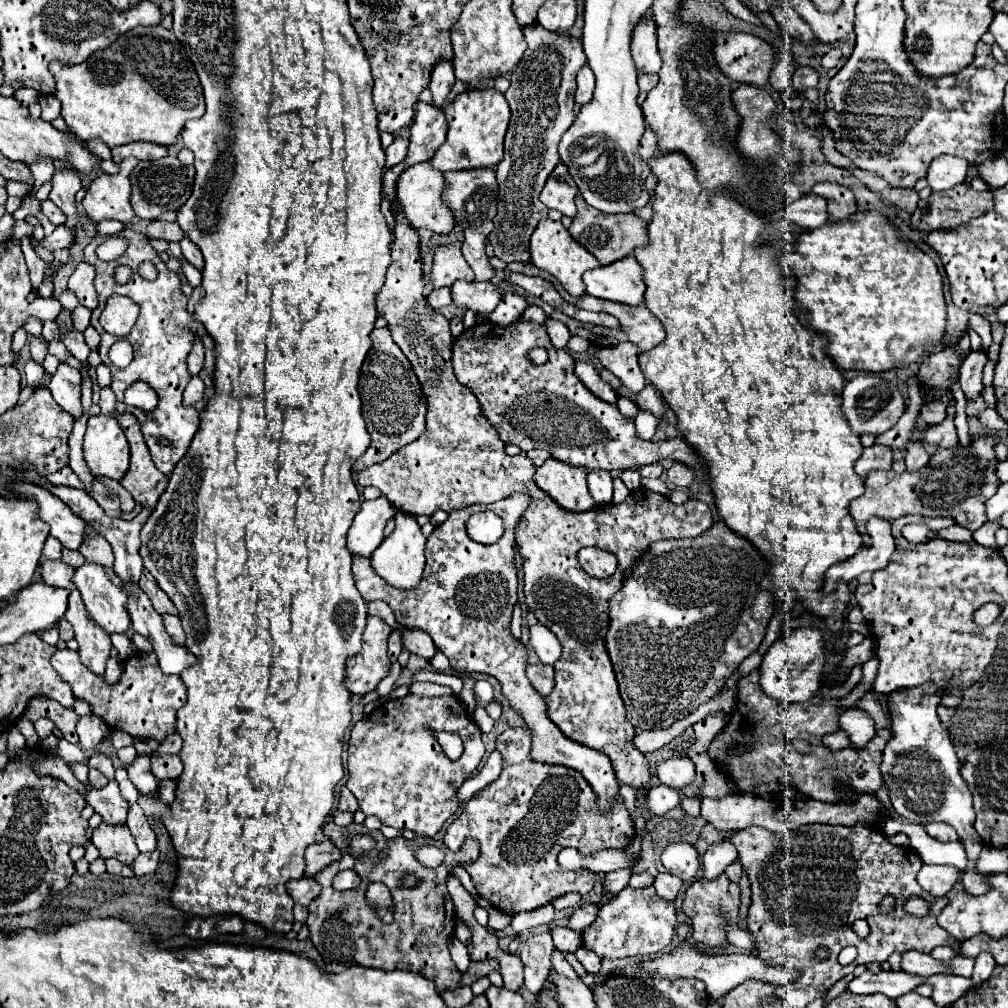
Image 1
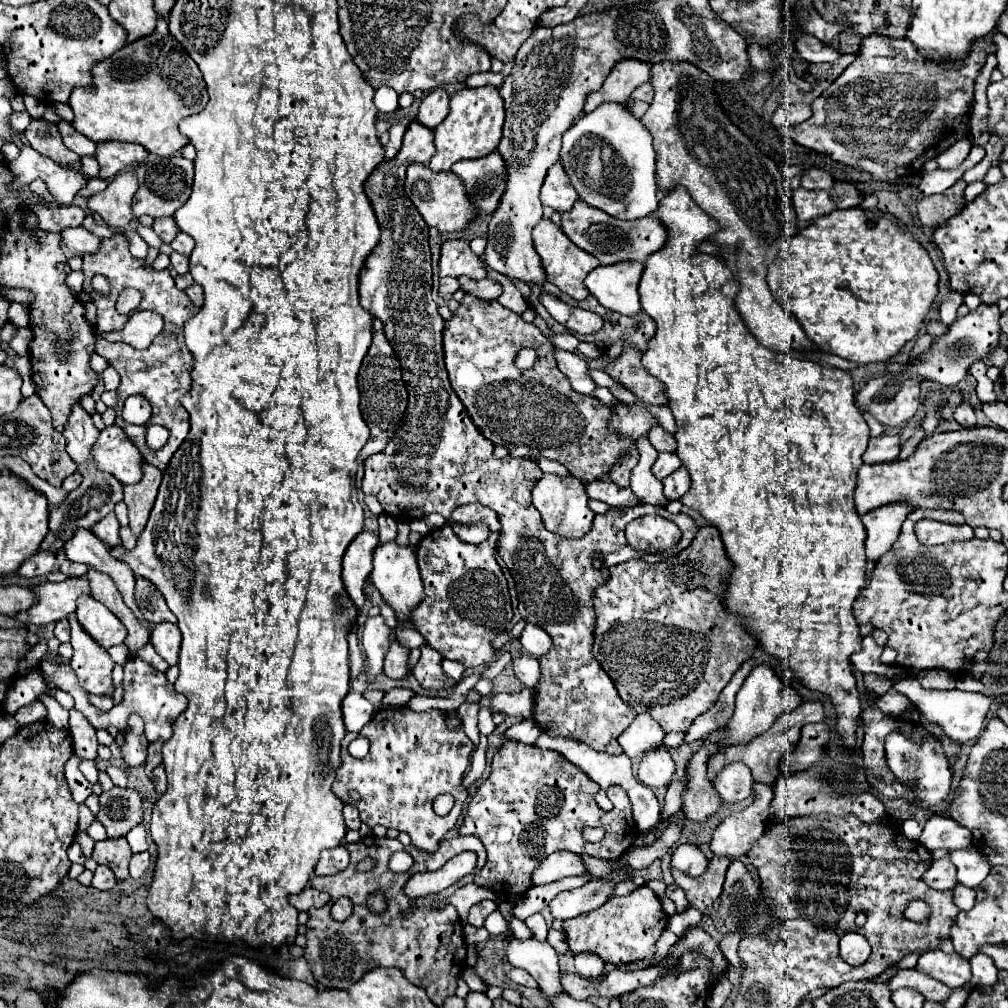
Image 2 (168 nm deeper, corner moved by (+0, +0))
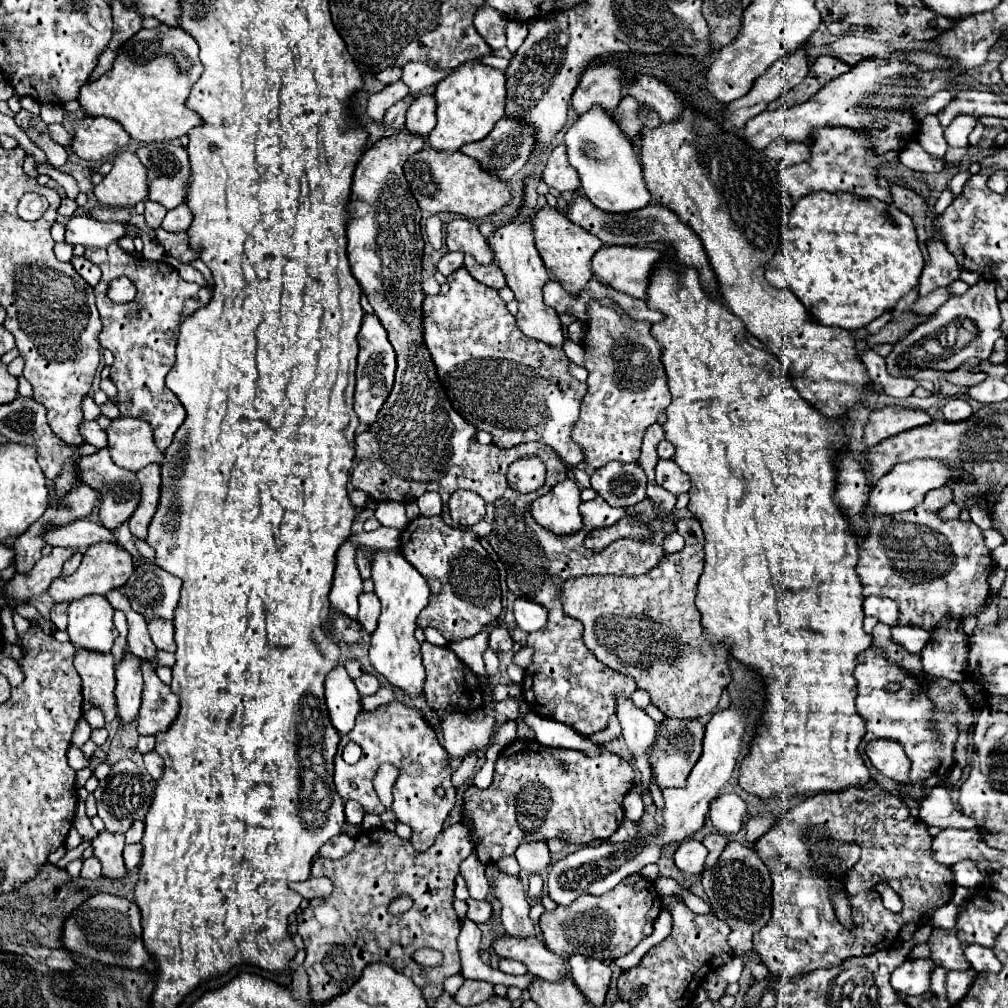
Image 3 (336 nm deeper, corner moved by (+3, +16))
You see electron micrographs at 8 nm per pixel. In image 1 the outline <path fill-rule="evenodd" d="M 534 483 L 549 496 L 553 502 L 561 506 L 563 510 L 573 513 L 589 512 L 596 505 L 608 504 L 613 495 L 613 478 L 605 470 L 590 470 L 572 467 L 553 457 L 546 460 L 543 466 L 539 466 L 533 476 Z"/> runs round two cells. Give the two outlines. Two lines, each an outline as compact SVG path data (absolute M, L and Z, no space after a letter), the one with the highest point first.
M551 457L537 467L533 480L549 499L567 512L589 512L597 505L590 495L586 469Z
M605 470L587 471L587 485L592 499L597 505L608 504L613 495L613 478Z

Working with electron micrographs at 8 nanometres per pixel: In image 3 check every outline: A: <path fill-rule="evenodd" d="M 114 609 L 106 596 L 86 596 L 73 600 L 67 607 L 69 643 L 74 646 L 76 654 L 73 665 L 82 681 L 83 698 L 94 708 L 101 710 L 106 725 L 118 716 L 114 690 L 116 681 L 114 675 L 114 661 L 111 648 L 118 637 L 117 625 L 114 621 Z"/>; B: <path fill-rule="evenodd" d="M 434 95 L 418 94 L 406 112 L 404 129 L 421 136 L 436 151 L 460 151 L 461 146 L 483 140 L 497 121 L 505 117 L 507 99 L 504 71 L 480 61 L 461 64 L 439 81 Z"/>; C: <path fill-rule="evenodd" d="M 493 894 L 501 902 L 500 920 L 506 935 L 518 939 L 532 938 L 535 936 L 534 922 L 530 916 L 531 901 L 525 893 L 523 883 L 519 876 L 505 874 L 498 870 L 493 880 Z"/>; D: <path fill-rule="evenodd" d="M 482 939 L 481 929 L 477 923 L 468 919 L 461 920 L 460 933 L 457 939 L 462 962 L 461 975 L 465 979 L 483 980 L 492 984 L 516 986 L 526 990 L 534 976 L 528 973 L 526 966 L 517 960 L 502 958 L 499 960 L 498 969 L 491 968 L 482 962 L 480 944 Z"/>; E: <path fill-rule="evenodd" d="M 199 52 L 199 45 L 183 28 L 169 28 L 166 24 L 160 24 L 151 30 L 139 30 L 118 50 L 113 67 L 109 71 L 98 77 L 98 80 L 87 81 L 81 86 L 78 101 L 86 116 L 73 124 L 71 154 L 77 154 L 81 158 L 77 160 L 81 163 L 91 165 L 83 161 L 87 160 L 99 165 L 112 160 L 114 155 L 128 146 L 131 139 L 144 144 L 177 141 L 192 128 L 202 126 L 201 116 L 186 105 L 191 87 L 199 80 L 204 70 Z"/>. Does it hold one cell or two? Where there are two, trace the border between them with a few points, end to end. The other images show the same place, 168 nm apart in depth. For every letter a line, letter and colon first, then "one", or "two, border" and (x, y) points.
A: two, border (76, 650), (83, 649), (109, 653)
B: two, border (434, 95), (436, 104), (434, 111), (435, 124), (428, 133), (427, 141)
C: one
D: two, border (497, 969), (513, 975), (527, 973)
E: two, border (86, 116), (99, 115), (110, 117), (131, 138)

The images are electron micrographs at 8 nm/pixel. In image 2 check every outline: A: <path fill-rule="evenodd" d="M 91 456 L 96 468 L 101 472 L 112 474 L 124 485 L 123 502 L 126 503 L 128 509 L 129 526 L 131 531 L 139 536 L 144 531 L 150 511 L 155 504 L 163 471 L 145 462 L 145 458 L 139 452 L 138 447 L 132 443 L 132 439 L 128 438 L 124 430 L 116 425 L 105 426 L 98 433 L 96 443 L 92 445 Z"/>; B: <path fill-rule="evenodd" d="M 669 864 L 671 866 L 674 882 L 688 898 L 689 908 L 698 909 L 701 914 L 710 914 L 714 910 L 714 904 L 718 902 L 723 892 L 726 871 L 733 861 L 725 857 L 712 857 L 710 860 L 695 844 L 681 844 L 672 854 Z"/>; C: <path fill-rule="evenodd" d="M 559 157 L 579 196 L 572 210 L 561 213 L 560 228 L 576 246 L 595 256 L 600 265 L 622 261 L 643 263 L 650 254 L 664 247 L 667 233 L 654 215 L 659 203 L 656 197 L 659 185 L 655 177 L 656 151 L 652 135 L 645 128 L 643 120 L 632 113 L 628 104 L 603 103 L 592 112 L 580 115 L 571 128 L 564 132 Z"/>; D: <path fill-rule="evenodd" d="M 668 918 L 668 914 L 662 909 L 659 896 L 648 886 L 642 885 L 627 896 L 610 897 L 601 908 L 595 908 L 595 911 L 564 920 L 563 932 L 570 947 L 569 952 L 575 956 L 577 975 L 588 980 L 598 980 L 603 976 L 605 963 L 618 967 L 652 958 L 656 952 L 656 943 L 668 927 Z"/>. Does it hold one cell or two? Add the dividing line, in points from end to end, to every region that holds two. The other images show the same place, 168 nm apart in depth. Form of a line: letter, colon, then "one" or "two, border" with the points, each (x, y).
A: two, border (144, 460), (141, 465), (142, 475), (140, 479), (135, 483), (124, 485)
B: two, border (709, 860), (705, 869), (697, 876), (685, 874), (675, 868), (671, 869)
C: two, border (578, 199), (582, 199), (609, 215), (622, 219), (636, 219), (651, 213), (653, 214)
D: two, border (574, 955), (581, 951), (590, 951), (604, 963)

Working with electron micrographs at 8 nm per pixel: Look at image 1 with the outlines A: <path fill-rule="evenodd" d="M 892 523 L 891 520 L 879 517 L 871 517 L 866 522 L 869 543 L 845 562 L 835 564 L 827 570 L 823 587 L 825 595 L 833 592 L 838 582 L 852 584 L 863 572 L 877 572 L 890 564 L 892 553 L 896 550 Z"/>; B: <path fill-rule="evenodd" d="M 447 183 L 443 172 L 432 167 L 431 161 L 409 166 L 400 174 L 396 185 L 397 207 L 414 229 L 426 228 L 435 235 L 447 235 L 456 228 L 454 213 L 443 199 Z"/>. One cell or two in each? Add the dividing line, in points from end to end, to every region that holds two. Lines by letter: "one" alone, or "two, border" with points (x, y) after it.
A: one
B: one

